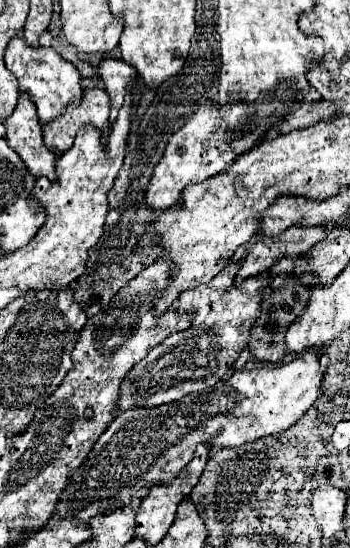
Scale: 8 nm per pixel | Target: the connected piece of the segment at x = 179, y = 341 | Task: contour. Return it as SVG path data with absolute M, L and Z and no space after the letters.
M229 264L211 282L207 282L207 286L197 286L201 288L201 292L181 294L177 298L177 304L171 310L191 312L193 324L187 330L171 334L159 346L151 348L151 352L121 380L117 400L119 412L129 408L151 408L169 404L183 398L185 394L211 388L233 366L233 362L239 358L241 350L249 342L251 324L259 314L261 288L271 284L269 278L257 274L243 280L239 286L233 286L237 268L237 264Z

